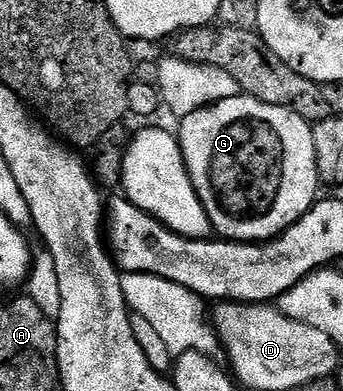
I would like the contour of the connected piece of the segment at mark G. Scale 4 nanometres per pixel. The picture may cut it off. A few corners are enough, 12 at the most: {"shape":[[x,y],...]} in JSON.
{"shape":[[240,95],[182,118],[220,238],[260,243],[321,186],[313,125]]}

